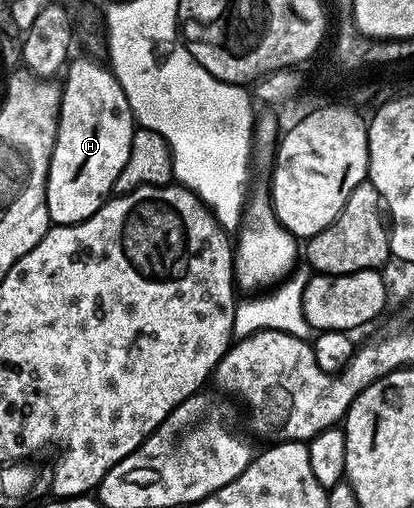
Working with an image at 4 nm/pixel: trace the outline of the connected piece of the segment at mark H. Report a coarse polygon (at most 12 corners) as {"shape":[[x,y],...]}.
{"shape":[[74,57],[47,172],[55,226],[114,193],[135,123],[108,65]]}

